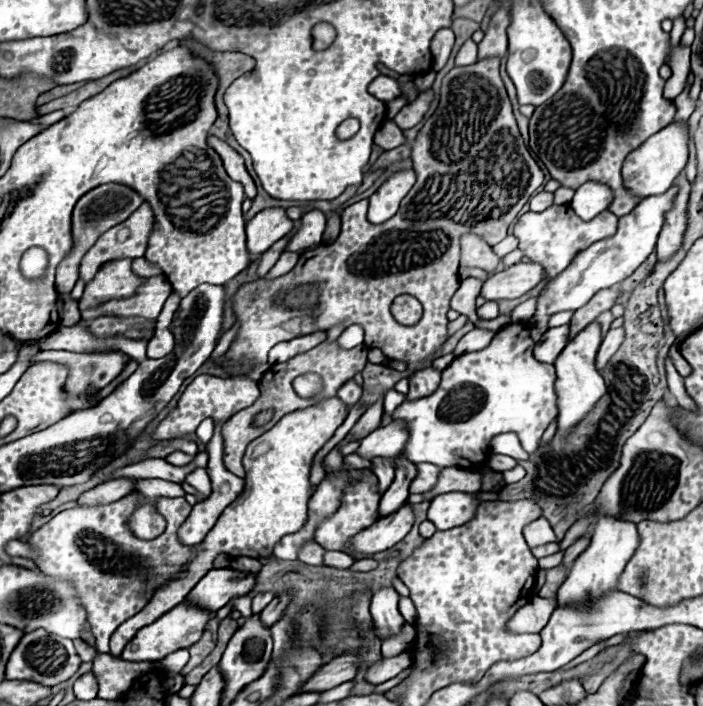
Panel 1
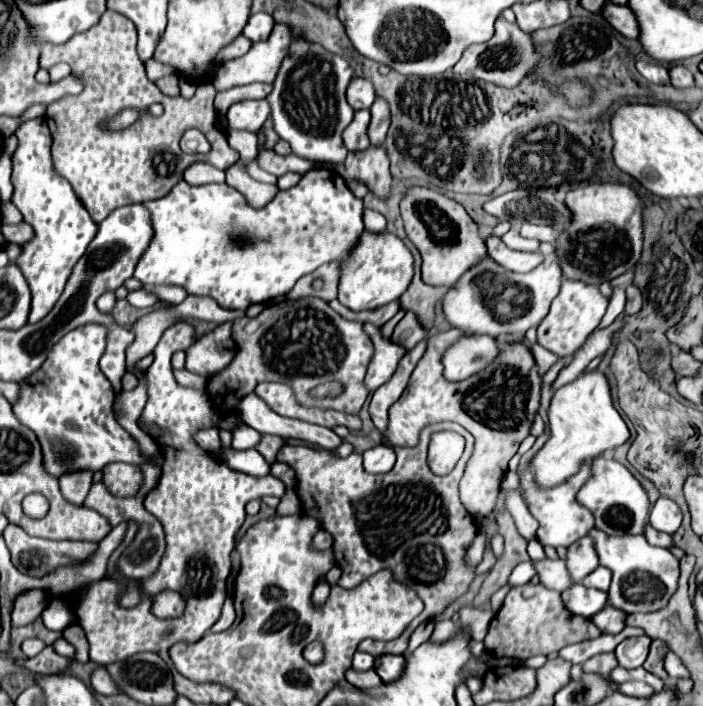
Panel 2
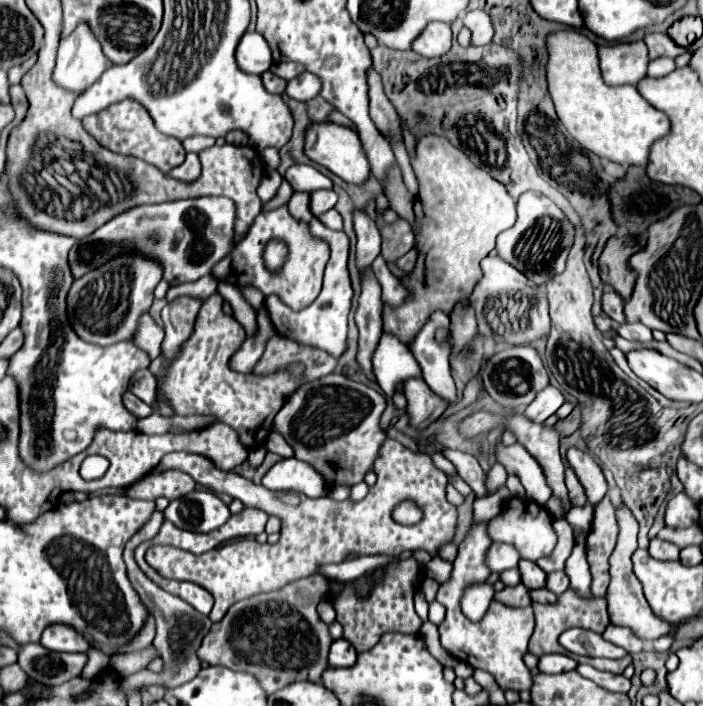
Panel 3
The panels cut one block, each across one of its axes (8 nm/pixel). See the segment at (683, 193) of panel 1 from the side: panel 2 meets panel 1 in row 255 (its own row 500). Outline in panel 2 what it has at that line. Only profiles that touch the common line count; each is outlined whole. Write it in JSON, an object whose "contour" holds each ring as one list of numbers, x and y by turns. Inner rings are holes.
{"contour":[[660,496,656,500,656,504,652,506,652,512,650,512,650,526,660,530,660,532,666,532,666,534,674,534,682,524,682,510,680,506,666,498,666,496]]}

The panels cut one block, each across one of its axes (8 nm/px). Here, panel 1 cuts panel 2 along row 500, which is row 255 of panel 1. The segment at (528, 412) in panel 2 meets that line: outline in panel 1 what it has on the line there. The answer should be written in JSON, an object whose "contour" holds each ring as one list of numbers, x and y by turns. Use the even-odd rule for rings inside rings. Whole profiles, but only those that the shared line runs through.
{"contour":[[468,234,462,236,462,256,460,266,468,268,482,268,486,272,492,272,498,266,500,258,492,252,492,246,482,242,478,236]]}

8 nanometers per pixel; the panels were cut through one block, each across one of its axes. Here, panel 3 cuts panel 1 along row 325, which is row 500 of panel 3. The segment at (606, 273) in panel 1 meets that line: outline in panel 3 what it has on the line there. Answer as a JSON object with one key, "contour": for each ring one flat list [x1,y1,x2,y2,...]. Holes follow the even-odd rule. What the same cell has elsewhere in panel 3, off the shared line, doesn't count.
{"contour":[[498,442,496,456,498,456,498,462,506,466,508,474,514,474,520,478,522,486,526,488,528,500,540,506,544,506,550,500,552,488,546,482,542,466,534,460,534,456,530,456,530,452,526,452,526,448,522,448,522,444,502,446,502,442]]}

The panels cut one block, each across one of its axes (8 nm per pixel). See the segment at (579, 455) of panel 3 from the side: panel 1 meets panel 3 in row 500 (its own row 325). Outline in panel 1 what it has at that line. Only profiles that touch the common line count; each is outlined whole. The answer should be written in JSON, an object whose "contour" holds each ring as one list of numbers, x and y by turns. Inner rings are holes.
{"contour":[[592,322,590,326,586,326,574,340,568,342,568,346,562,350,562,354,558,356,558,360,554,362,556,366,556,394,558,394,558,434,566,436,574,430,574,426,578,426,598,404,598,400,608,392,604,378,598,374,596,366,594,366,594,358,598,352,598,346,602,342,602,334,600,334,600,326,598,322]]}

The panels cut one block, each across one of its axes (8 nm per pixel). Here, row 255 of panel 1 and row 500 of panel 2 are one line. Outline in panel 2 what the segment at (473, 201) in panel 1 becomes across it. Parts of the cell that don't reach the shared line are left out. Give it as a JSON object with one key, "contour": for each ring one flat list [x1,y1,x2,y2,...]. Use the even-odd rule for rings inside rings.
{"contour":[[440,422,428,426,422,432,420,446,402,448,392,446,398,460,396,466,385,474,368,474,363,467,360,454,348,458,336,458,328,452,318,452,306,446,286,444,278,452,278,462,294,468,298,480,298,494,304,492,310,504,316,504,316,518,324,530,334,538,334,558,342,568,338,586,356,588,380,570,390,570,394,580,414,588,424,602,424,612,406,628,406,632,390,642,364,640,358,650,382,656,382,654,404,654,410,634,418,624,432,618,440,618,442,612,462,594,468,592,476,578,476,568,466,564,466,550,476,538,478,526,470,512,460,504,458,498,458,476,436,476,428,466,428,442,432,432,454,430,466,438,466,452,458,466,466,466,474,452,474,438,468,430,454,422]]}

